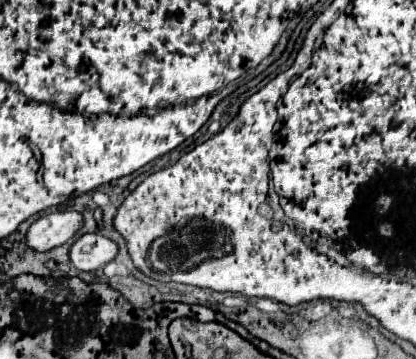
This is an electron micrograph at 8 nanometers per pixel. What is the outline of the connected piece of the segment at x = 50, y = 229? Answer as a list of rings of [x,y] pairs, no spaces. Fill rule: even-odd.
[[[54,212],[38,218],[28,230],[28,246],[40,252],[68,242],[84,226],[80,212]]]

